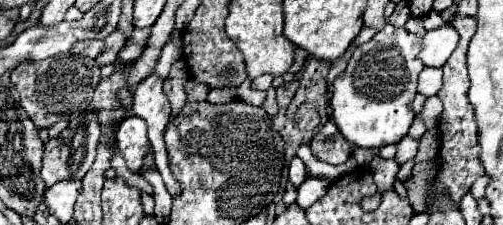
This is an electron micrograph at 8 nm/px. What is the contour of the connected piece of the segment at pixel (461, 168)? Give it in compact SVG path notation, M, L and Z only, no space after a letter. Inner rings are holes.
M455 16L451 20L459 32L459 44L455 48L455 52L451 54L451 58L447 60L447 64L443 66L443 88L437 94L443 100L443 114L441 114L441 122L439 122L439 132L441 132L441 168L439 168L439 178L435 182L435 188L439 188L441 194L449 196L453 200L455 206L459 206L461 198L469 192L471 184L483 176L483 166L479 160L479 144L477 144L477 122L475 122L475 110L467 98L467 90L469 90L469 76L467 76L467 64L465 64L465 56L467 56L467 46L469 40L473 38L475 30L477 30L477 20L475 18L461 18Z

